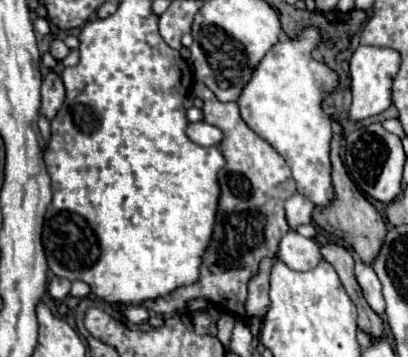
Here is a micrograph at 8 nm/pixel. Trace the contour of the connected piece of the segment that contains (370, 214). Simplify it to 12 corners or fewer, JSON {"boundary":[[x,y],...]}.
{"boundary":[[332,120],[330,206],[312,220],[348,240],[370,264],[384,220],[358,192],[340,160],[342,126]]}

